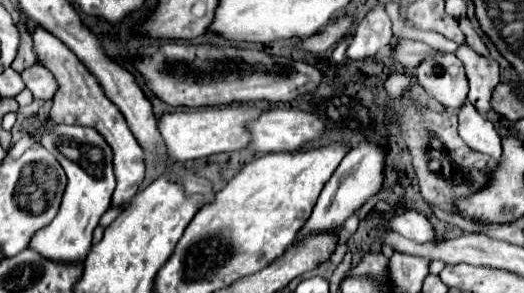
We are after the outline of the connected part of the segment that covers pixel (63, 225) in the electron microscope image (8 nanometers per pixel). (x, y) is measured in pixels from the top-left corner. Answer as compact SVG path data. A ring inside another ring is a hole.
M59 124L57 130L53 130L41 140L41 144L57 156L67 174L69 184L63 194L63 202L57 216L49 222L49 226L41 228L31 238L29 248L37 250L39 256L57 264L81 264L91 250L91 238L95 226L99 224L99 218L111 206L111 196L115 190L113 150L109 150L105 138L101 138L101 134L97 134L93 128L67 124Z

